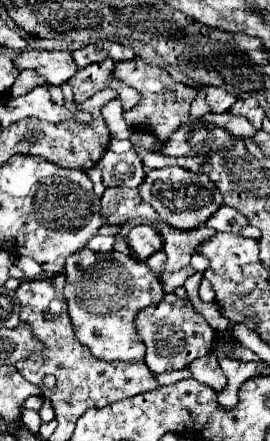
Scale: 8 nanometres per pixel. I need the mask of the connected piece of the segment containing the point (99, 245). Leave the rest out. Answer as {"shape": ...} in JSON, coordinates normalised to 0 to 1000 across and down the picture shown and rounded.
{"shape":[[[348,535],[348,544],[333,544],[333,562],[348,562],[356,571],[407,571],[430,558],[430,535]]]}

